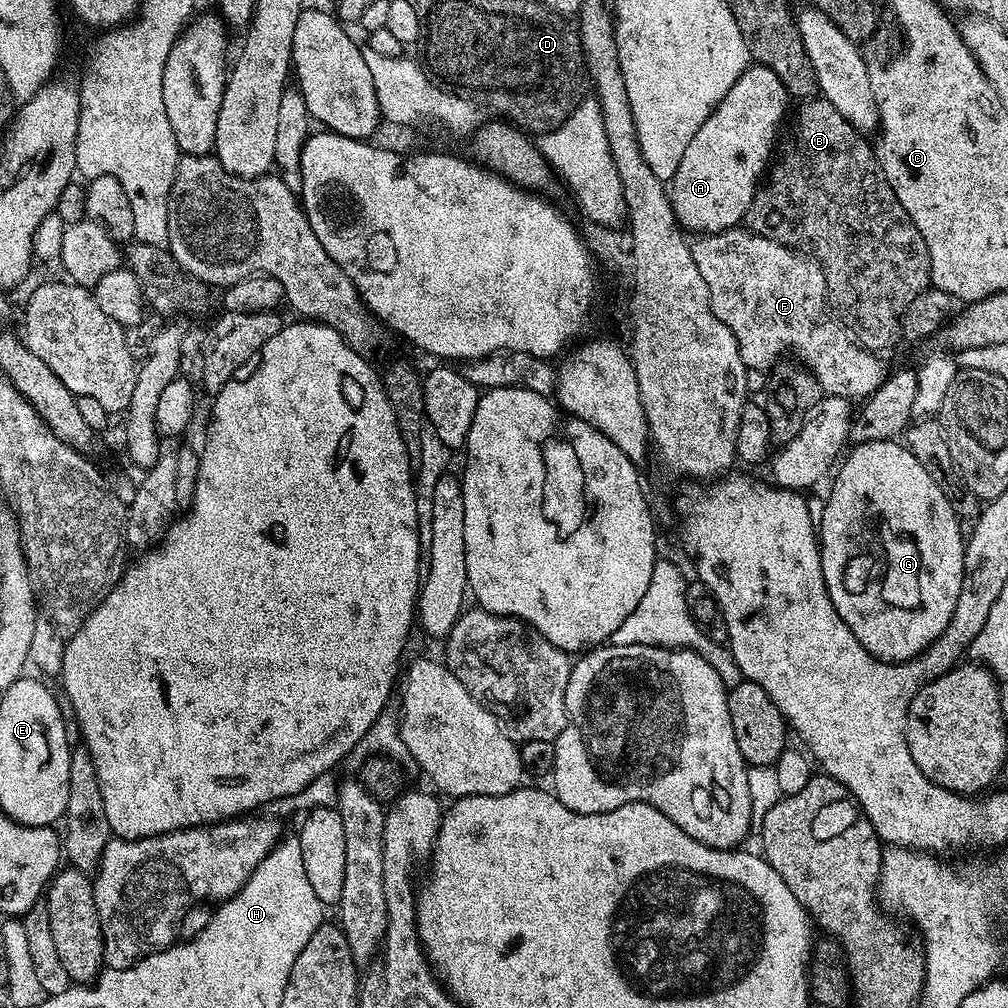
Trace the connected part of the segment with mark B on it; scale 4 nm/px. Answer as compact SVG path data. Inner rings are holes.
M808 98L801 104L804 105L797 110L796 117L794 117L795 112L791 117L791 120L793 119L792 133L788 136L788 145L785 146L780 161L778 161L778 156L775 163L771 165L766 179L757 187L756 197L750 202L750 210L744 216L743 223L749 232L757 232L759 236L770 238L774 242L784 244L787 248L795 248L797 252L802 252L805 256L811 256L813 260L817 260L828 283L828 299L831 307L834 309L835 315L850 329L851 335L869 350L888 348L896 339L898 341L901 339L900 324L904 320L906 306L910 306L910 302L914 302L914 298L918 298L918 294L922 294L922 290L929 287L932 279L930 254L926 250L926 242L922 238L918 226L914 226L910 214L906 214L902 202L898 202L898 198L878 162L873 145L864 141L867 140L865 133L850 126L850 122L846 122L846 118L842 118L842 114L838 114L838 110L834 110L834 106L830 106L828 100Z

